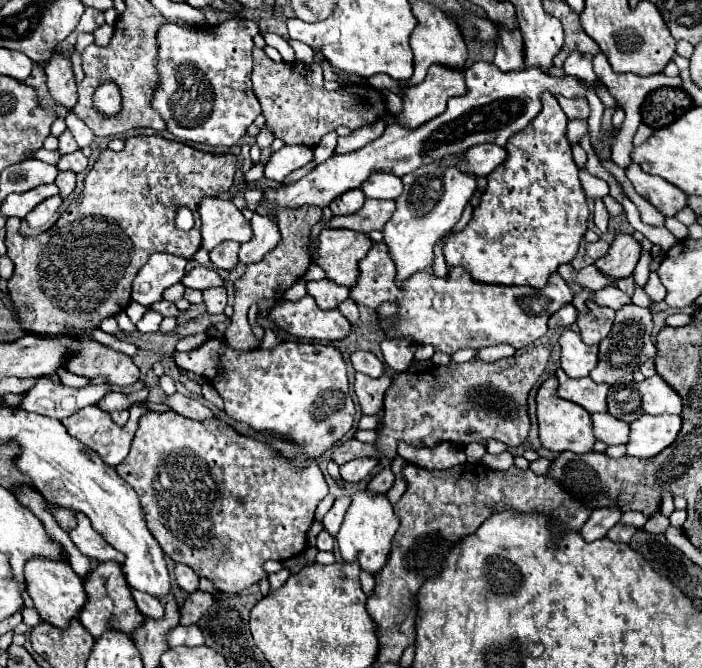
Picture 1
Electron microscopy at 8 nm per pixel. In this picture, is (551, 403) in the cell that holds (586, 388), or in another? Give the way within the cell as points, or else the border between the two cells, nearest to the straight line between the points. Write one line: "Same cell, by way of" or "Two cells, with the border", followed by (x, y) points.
Two cells, with the border (555, 376), (559, 383), (557, 388), (558, 397), (581, 405), (591, 414)

